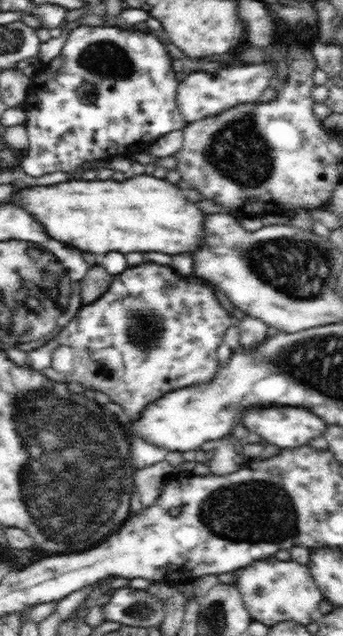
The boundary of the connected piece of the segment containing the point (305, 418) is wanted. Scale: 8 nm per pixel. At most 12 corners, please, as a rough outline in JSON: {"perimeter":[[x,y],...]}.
{"perimeter":[[299,407],[255,408],[243,424],[281,449],[308,445],[325,420]]}

